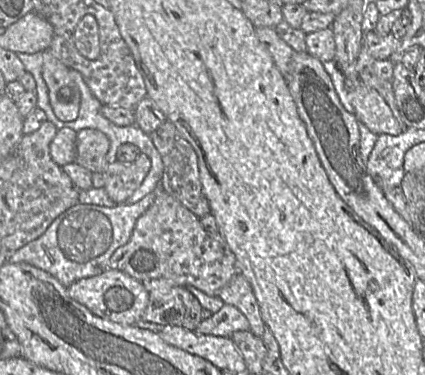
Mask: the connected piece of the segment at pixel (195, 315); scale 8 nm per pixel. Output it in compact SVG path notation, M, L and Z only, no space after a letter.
M146 279L141 282L149 296L141 320L195 330L204 319L204 309L186 287L166 279Z

